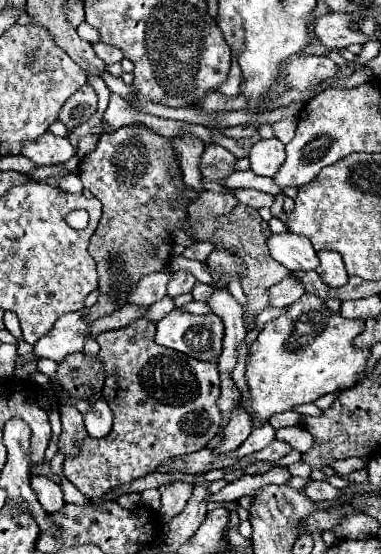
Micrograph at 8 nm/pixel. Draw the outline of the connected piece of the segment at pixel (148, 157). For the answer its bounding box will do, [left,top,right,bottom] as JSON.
[35,125,187,363]

